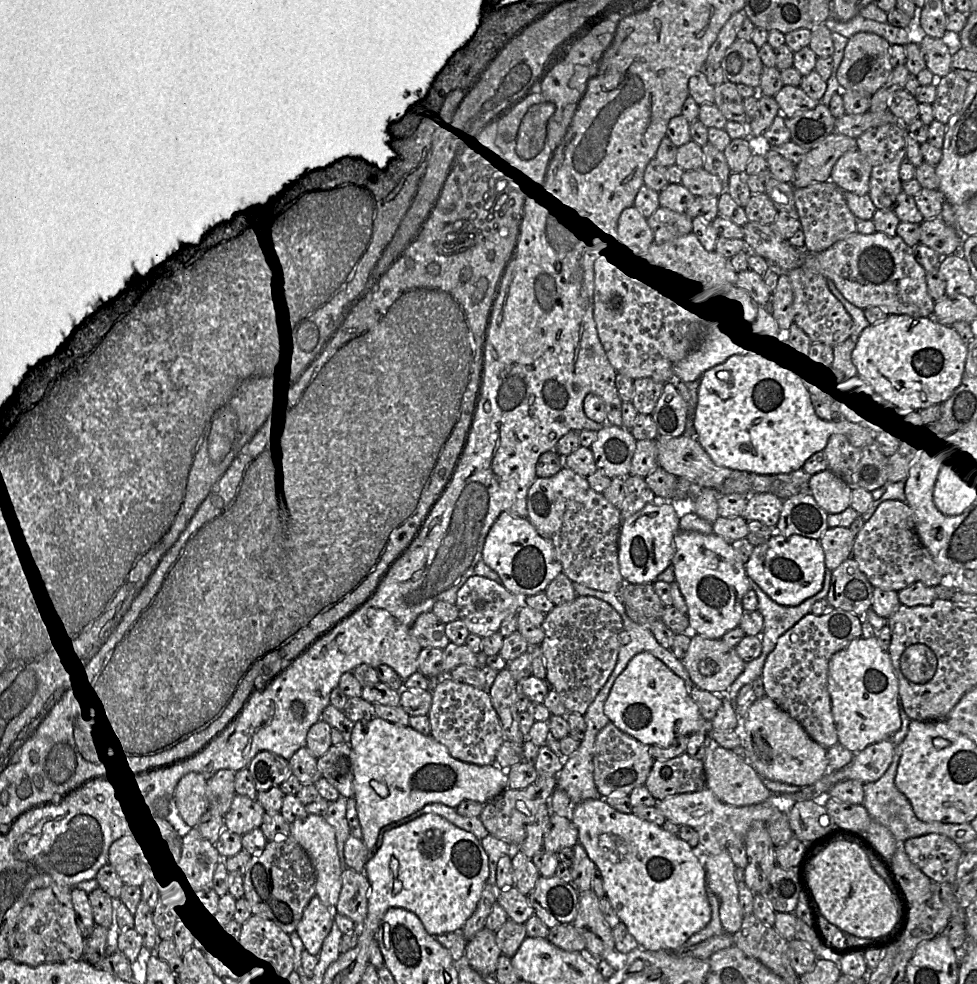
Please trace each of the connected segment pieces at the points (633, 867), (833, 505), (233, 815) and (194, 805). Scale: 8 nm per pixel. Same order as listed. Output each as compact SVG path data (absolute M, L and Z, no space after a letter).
M604 798L585 800L576 804L573 808L572 822L578 830L578 843L584 847L588 857L601 873L605 897L610 902L620 922L626 926L630 935L638 943L638 947L642 947L648 951L677 951L684 949L682 947L688 938L702 930L709 923L711 919L711 908L707 897L704 858L687 842L676 835L664 831L661 827L651 822L642 820L633 814L625 814L613 809L604 801Z
M830 469L810 477L809 492L827 513L840 513L851 504L853 487Z
M236 794L224 817L225 828L244 835L262 825L264 814L265 810L257 799Z
M195 772L186 774L177 784L174 794L174 808L187 828L197 826L201 816L208 810L207 784L208 778Z

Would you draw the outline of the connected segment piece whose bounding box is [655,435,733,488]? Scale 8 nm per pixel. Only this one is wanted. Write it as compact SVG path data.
M658 436L659 467L704 488L716 488L733 474L733 470L716 465L695 437Z

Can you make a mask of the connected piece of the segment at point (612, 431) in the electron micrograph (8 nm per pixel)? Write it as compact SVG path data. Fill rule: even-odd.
M605 425L590 447L598 471L609 478L629 476L636 442L630 430Z

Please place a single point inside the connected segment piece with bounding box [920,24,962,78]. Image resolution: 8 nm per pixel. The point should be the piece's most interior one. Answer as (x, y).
(938, 52)

